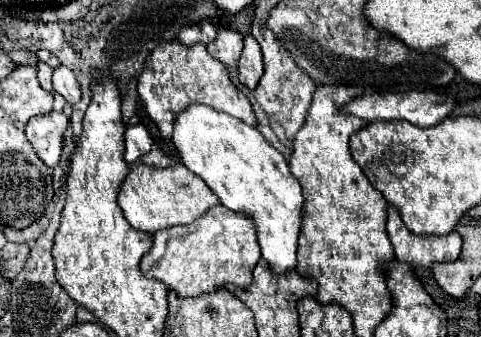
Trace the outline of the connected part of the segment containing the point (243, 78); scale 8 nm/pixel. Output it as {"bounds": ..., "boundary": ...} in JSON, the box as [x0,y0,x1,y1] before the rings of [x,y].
{"bounds":[238,36,264,90],"boundary":[[[252,36],[244,38],[244,50],[238,60],[238,80],[246,88],[254,90],[258,80],[262,78],[264,72],[264,62],[262,62],[262,52],[258,48],[258,42]]]}

